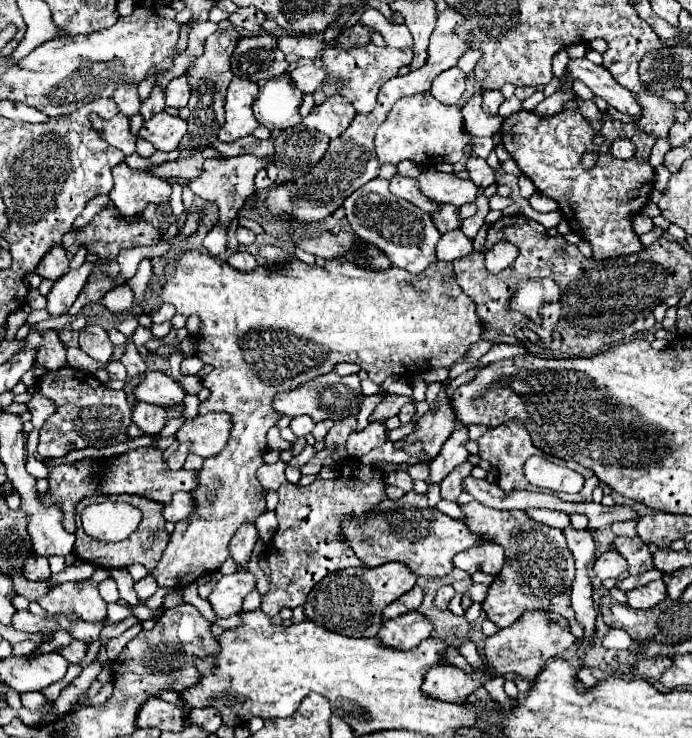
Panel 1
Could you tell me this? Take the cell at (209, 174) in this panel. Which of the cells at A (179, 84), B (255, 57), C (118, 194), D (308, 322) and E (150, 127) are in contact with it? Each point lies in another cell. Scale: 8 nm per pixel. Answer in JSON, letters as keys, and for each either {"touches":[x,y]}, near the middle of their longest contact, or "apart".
{"A":"apart","B":"apart","C":"apart","D":{"touches":[208,253]},"E":"apart"}

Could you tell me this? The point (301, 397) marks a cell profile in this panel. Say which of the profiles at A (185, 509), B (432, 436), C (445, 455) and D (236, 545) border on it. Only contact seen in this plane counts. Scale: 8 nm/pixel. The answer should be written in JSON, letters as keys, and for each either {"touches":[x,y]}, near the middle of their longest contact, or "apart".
{"A":"apart","B":"apart","C":"apart","D":"apart"}

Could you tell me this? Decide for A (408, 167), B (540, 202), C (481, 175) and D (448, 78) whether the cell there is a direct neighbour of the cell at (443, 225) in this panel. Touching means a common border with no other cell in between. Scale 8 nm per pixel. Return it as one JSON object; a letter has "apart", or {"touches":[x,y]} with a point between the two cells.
{"A":"apart","B":"apart","C":"apart","D":"apart"}

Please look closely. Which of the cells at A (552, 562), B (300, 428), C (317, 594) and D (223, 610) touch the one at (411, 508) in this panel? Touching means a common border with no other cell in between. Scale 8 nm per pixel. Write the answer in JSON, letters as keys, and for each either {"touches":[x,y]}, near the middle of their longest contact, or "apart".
{"A":{"touches":[473,532]},"B":"apart","C":{"touches":[391,562]},"D":"apart"}

